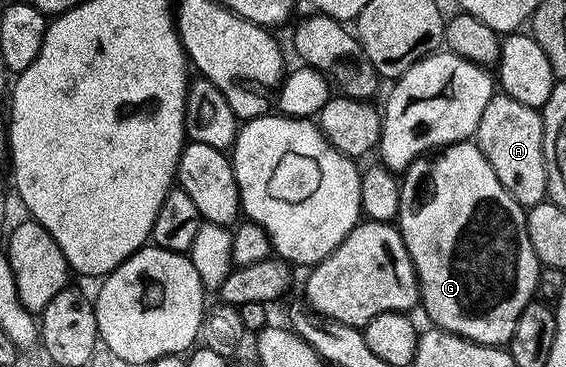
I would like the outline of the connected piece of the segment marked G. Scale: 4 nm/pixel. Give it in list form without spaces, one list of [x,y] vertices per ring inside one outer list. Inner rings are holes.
[[[475,140],[459,141],[453,145],[445,145],[443,149],[435,150],[413,161],[407,169],[403,170],[400,187],[400,211],[398,216],[398,228],[406,247],[410,251],[410,257],[416,267],[416,278],[420,280],[420,301],[422,309],[428,312],[428,317],[433,326],[445,329],[447,333],[453,333],[459,337],[465,337],[479,345],[507,346],[508,340],[514,335],[514,326],[518,324],[518,315],[536,297],[536,284],[542,268],[538,258],[534,255],[534,247],[530,247],[530,235],[526,235],[526,209],[512,198],[510,191],[498,183],[498,175],[494,175],[494,167],[482,155],[482,151],[476,146]]]

